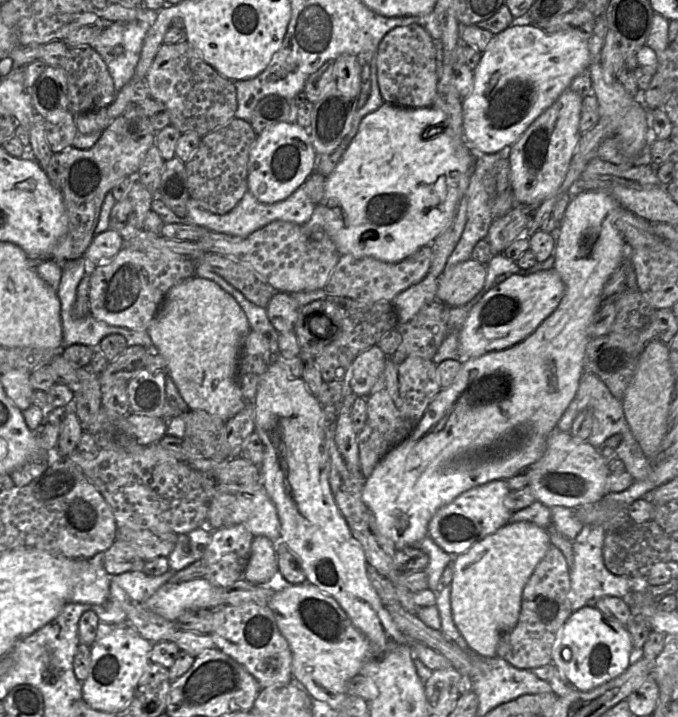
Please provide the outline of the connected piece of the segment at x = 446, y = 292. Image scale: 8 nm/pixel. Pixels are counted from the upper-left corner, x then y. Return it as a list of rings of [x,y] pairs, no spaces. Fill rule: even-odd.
[[[468,259],[444,270],[438,279],[437,300],[452,307],[466,305],[483,288],[486,267],[487,264]]]

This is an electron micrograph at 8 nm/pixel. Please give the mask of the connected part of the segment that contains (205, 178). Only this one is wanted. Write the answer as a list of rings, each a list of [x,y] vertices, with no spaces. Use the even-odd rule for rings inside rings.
[[[236,118],[201,138],[197,151],[185,164],[190,198],[200,208],[223,215],[238,204],[247,191],[249,154],[256,138],[251,125]]]

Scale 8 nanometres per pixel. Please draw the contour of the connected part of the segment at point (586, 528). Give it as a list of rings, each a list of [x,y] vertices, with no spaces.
[[[584,525],[573,540],[574,561],[569,569],[570,605],[573,611],[585,606],[594,606],[603,597],[623,598],[628,593],[644,592],[649,586],[646,576],[618,576],[612,573],[603,559],[605,530],[601,525]]]

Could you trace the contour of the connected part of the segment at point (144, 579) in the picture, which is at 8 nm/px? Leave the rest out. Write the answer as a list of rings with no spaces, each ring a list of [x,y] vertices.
[[[169,570],[160,576],[151,577],[145,575],[142,571],[130,571],[111,576],[111,580],[115,580],[132,601],[143,604],[162,585],[168,582],[174,574],[175,572]]]

